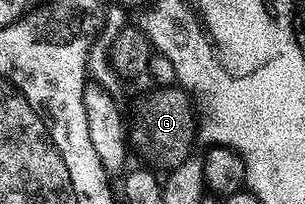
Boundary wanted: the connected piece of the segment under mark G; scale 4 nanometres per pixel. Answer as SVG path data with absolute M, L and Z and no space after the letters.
M154 86L151 89L134 116L132 132L142 136L146 143L146 156L155 169L173 170L191 159L190 147L196 144L196 108L191 93L181 86Z

